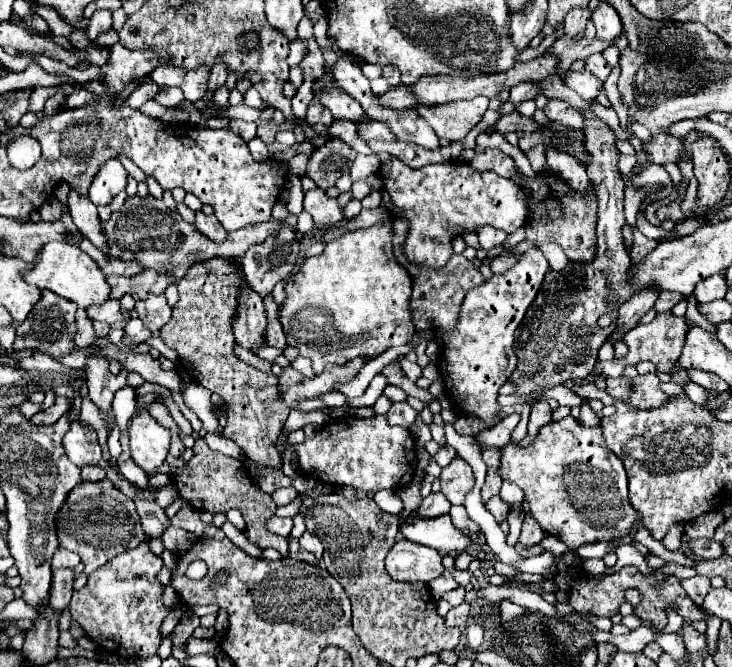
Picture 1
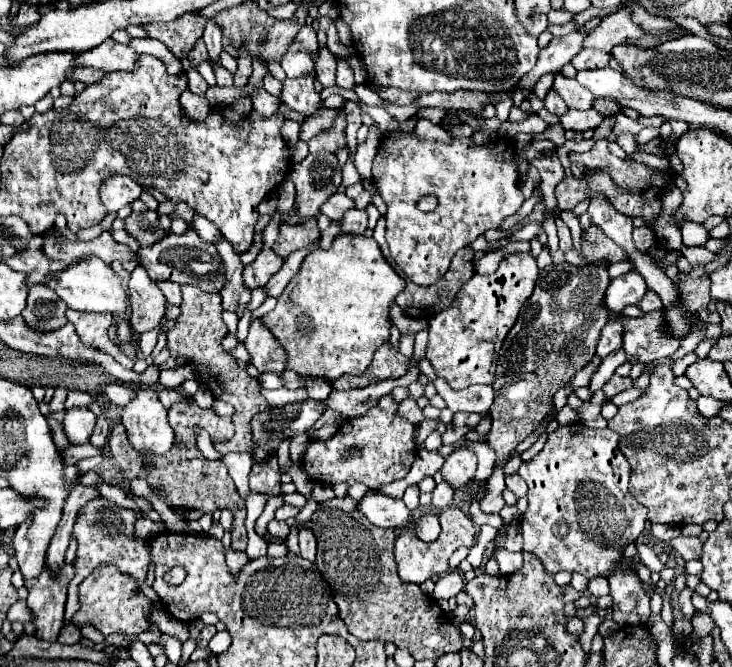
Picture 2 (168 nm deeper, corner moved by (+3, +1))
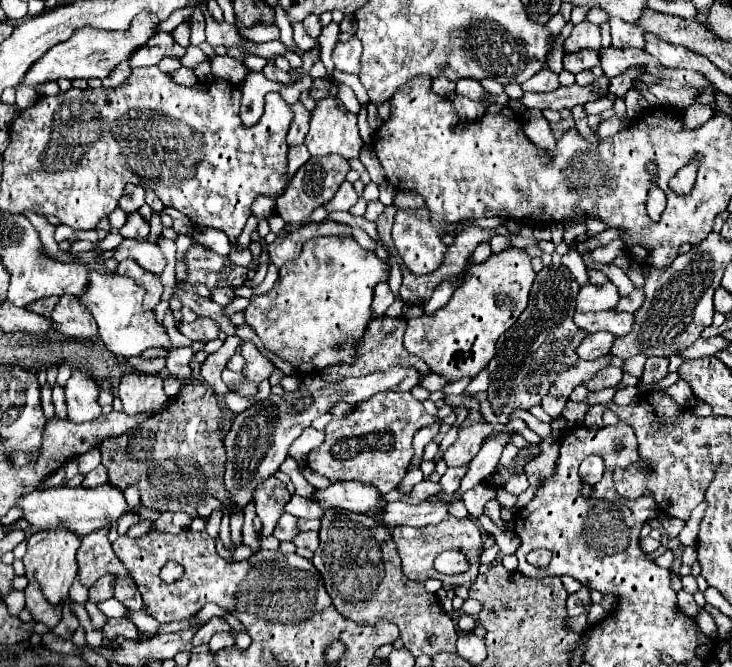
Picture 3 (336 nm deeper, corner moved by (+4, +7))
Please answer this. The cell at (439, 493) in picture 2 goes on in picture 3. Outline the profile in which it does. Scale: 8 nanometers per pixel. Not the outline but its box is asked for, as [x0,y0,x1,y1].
[441,466,467,494]

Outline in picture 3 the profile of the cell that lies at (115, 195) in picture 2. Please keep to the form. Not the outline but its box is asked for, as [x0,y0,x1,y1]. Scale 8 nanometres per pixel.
[119,184,145,214]

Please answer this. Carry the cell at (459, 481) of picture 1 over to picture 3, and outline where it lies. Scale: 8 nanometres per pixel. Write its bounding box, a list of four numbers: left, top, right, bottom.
[443,420,493,466]

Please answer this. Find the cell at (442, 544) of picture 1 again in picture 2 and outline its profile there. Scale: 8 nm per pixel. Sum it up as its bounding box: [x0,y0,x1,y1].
[360,492,410,530]

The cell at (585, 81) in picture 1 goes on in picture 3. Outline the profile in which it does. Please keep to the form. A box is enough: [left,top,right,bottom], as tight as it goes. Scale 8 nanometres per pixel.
[575,66,603,86]

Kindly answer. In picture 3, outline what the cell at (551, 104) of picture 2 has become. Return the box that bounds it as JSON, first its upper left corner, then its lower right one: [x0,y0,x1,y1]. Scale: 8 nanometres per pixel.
[521,66,559,92]

